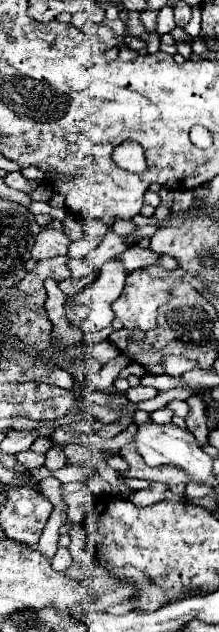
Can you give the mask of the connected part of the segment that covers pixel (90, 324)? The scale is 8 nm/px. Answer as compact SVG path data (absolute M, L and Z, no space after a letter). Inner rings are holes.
M118 257L106 261L100 269L100 277L94 283L90 283L84 291L80 291L76 297L68 299L68 303L80 303L90 307L90 315L86 323L84 321L80 323L76 317L68 313L68 319L74 323L74 327L78 327L82 333L92 333L92 331L100 331L102 327L108 327L114 319L114 311L110 307L120 297L126 275L128 271L124 269L124 265L120 265Z

